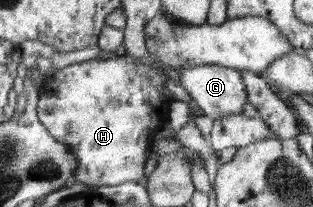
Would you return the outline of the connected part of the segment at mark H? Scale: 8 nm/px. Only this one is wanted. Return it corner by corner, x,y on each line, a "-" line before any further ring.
248,16
228,19
224,24
215,26
210,23
192,26
175,22
174,40
160,40
160,47
149,53
149,63
136,56
124,54
102,55
91,61
76,63
56,72
42,85
37,113
41,123
58,141
70,146
78,157
76,181
88,187
117,186
128,181
141,182
146,173
146,161
150,155
154,133
168,122
172,100
167,95
166,81
171,74
180,73
183,68
202,65
218,65
239,70
263,73
276,59
294,51
290,39
266,17

